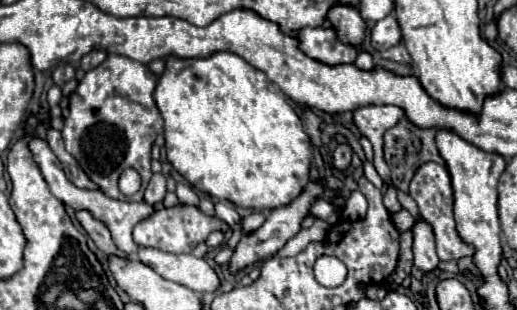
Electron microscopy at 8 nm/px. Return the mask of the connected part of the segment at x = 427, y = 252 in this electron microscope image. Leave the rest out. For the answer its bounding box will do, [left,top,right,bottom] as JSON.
[413,218,439,272]

